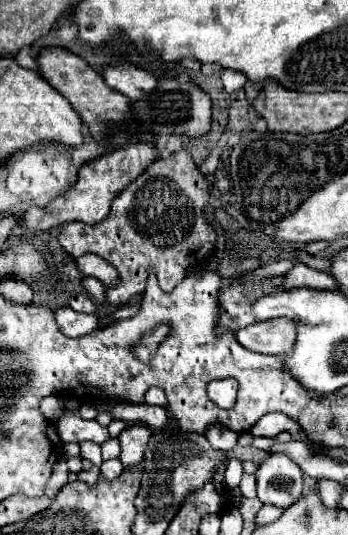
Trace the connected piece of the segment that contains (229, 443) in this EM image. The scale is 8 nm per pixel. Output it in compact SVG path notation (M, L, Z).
M213 423L213 425L207 425L205 429L205 437L209 439L209 443L219 449L219 451L229 451L237 445L237 437L239 433L231 431L229 427L221 425L221 423Z

